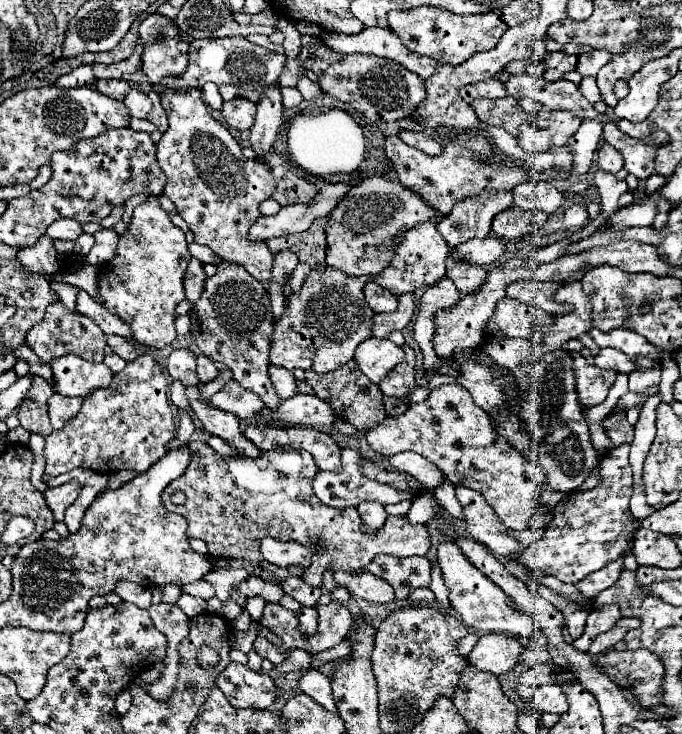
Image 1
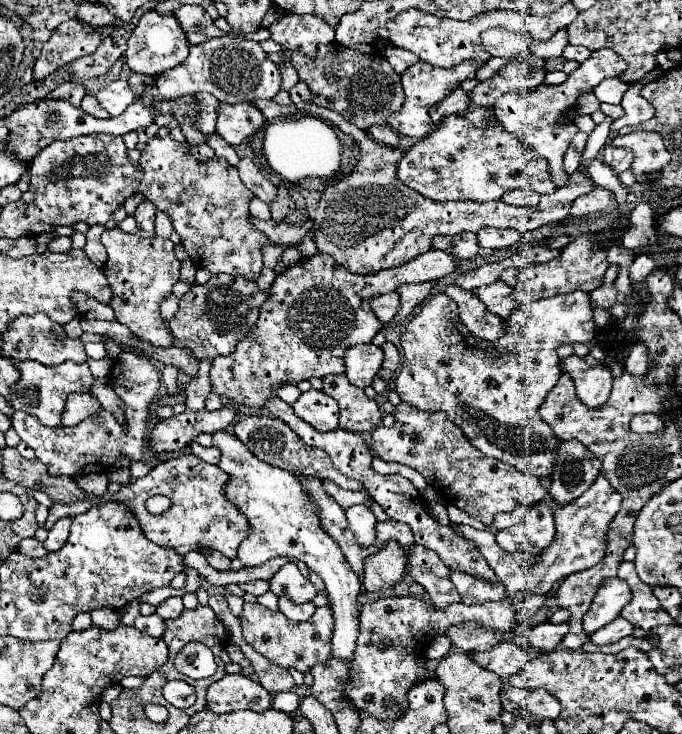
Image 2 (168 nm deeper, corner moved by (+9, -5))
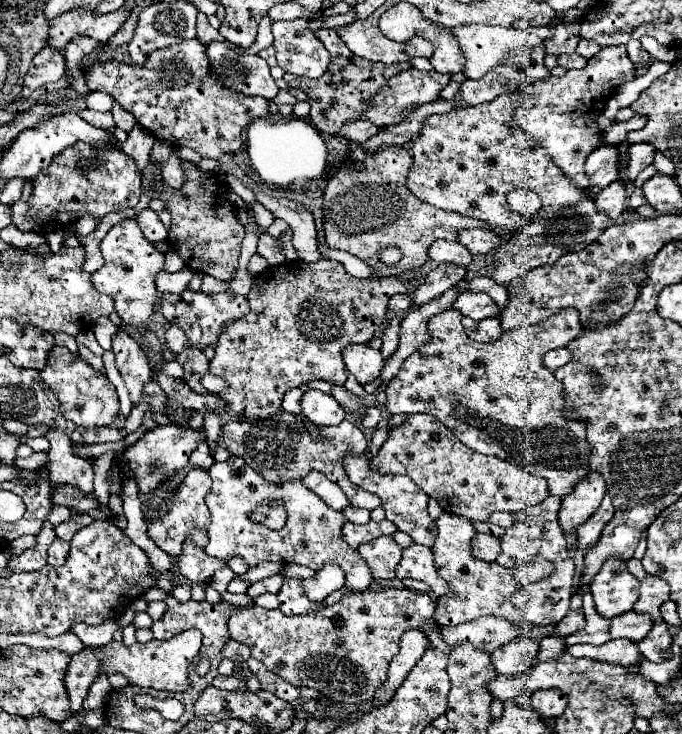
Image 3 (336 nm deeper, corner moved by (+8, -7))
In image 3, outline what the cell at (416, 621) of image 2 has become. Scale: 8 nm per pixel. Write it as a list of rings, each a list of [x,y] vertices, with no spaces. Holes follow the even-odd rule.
[[[408,588],[364,590],[346,592],[338,604],[310,612],[306,616],[286,616],[282,610],[264,610],[260,606],[238,608],[228,620],[228,632],[232,640],[238,640],[250,648],[252,658],[260,660],[270,672],[278,674],[296,688],[314,688],[332,702],[358,706],[370,702],[376,688],[380,688],[386,680],[388,664],[398,654],[400,636],[410,628],[420,630],[424,624],[434,624],[434,610],[436,604],[428,594],[418,594]]]

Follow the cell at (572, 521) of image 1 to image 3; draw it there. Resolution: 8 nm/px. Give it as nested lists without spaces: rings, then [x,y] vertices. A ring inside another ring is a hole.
[[[606,494],[600,508],[594,512],[594,516],[590,520],[586,520],[582,526],[578,526],[578,552],[584,554],[598,542],[602,528],[610,522],[612,516],[614,516],[614,506],[612,506],[610,496]]]

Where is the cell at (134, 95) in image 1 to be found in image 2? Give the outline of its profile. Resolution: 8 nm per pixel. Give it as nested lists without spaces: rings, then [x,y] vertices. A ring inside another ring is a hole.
[[[115,80],[115,82],[107,84],[105,88],[101,88],[97,92],[97,98],[99,98],[101,106],[111,116],[119,116],[135,100],[135,94],[129,90],[129,82],[127,80]]]

